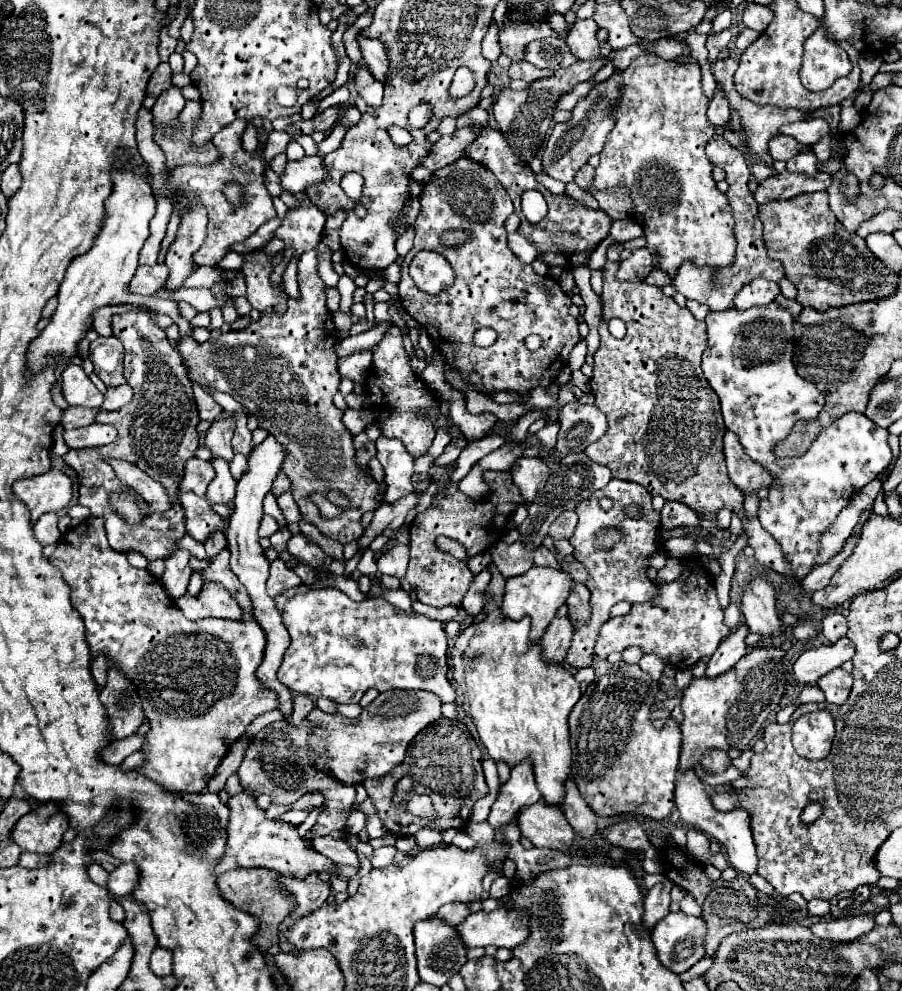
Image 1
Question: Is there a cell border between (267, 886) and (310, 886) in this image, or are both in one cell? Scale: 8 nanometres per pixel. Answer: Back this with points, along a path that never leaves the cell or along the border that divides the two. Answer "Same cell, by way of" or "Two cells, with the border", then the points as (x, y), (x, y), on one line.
Two cells, with the border (279, 935), (279, 925), (288, 918), (289, 913), (296, 907), (292, 895), (288, 894), (284, 888), (279, 887), (278, 880), (280, 879), (280, 874)

